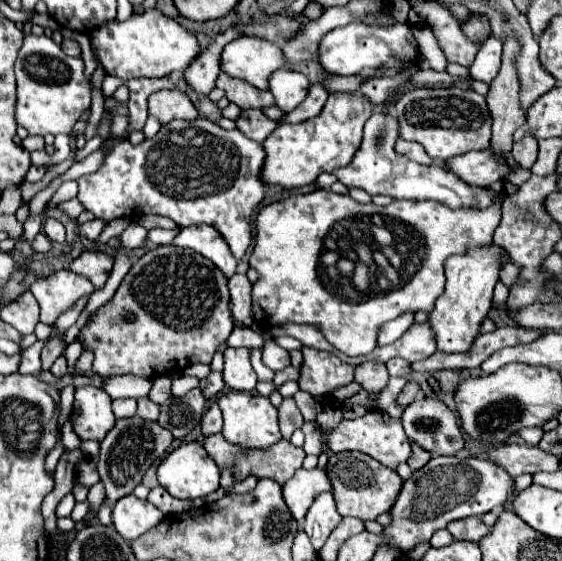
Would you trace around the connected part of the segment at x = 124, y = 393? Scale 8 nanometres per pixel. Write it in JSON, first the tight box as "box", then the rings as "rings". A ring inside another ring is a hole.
{"box":[102,374,152,398],"rings":[[[131,374],[102,378],[102,390],[110,398],[148,396],[150,388],[152,388],[152,378],[137,377]]]}

